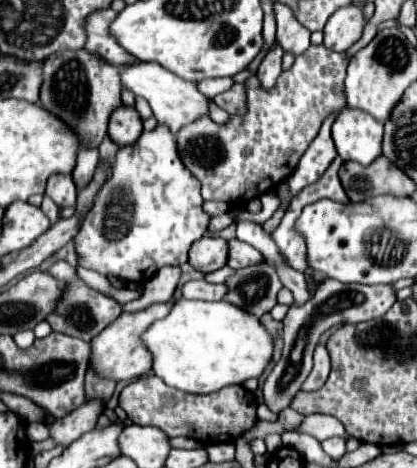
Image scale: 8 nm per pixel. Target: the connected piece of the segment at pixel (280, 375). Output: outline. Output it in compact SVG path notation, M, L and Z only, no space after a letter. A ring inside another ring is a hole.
M327 279L317 287L313 297L305 305L301 305L301 309L293 309L291 305L289 313L283 319L283 355L275 363L271 373L267 375L265 385L261 389L265 405L275 415L279 415L285 407L291 405L291 399L297 395L303 381L311 373L313 349L321 333L325 333L327 329L339 323L359 323L359 321L377 319L383 313L387 313L393 303L395 303L395 291L389 285L359 285L359 283L343 285L339 281ZM281 383L287 383L287 385L281 389Z

